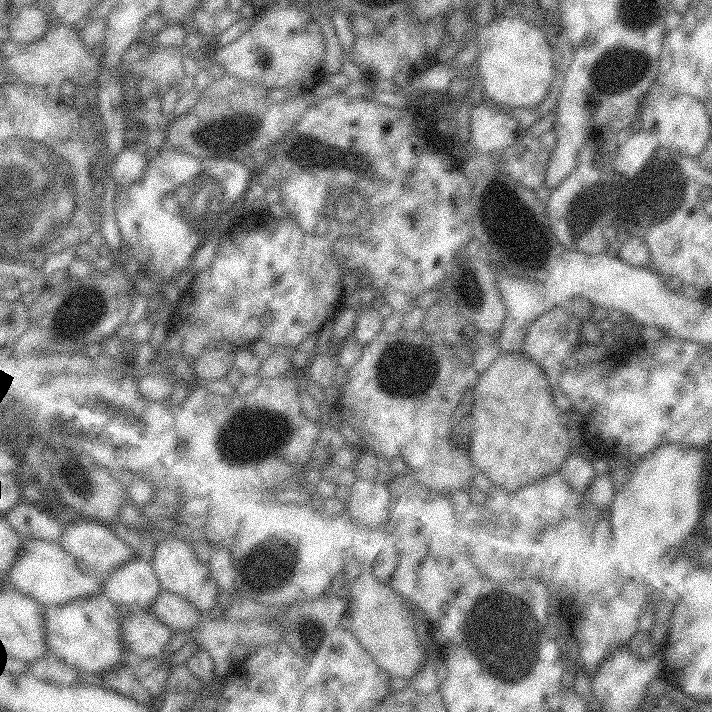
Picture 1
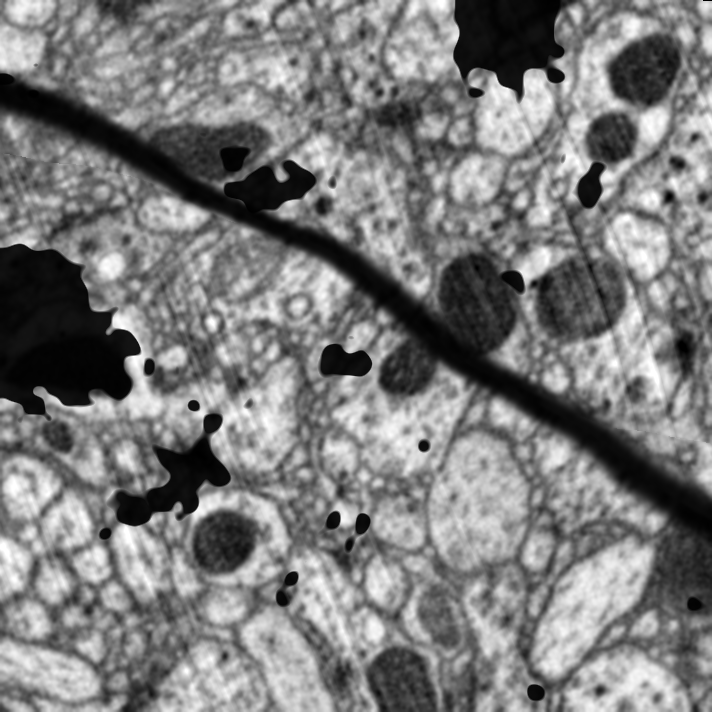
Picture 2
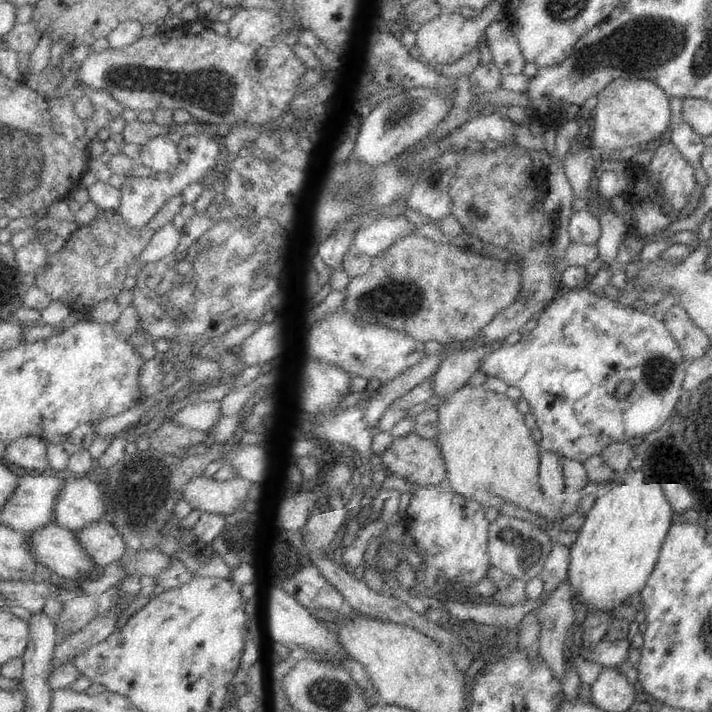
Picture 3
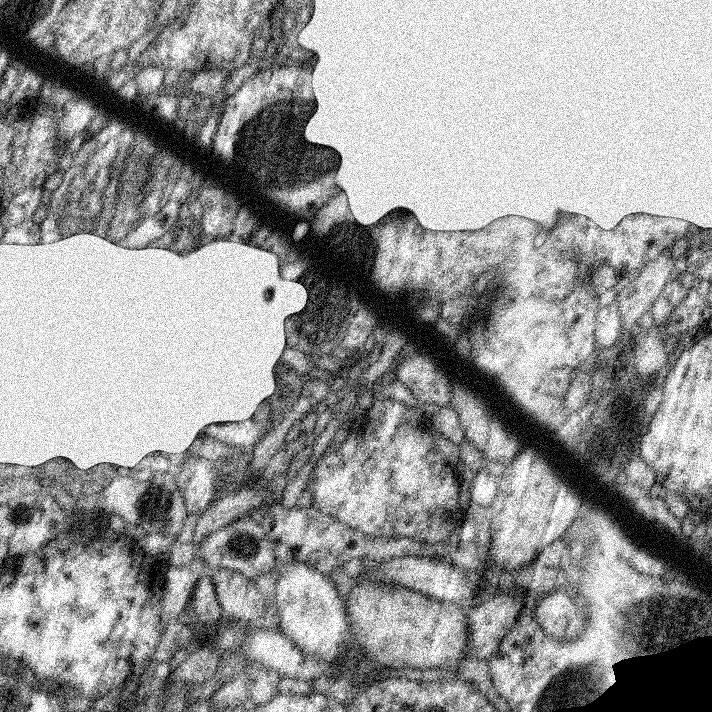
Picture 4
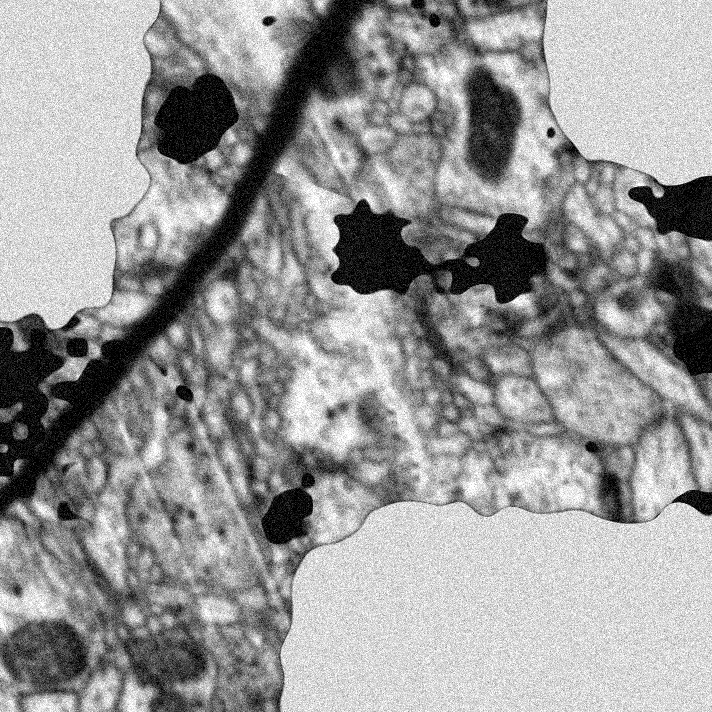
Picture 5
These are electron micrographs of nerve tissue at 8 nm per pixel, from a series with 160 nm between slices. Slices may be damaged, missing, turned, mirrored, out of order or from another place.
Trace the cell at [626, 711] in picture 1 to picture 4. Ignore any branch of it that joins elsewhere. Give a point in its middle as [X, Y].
[556, 614]

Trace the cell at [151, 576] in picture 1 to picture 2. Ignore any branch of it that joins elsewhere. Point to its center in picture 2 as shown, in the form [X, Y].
[68, 525]

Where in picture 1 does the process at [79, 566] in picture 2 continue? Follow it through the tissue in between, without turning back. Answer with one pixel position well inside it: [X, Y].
[180, 614]

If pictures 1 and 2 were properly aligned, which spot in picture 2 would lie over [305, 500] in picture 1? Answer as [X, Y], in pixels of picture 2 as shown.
[282, 494]

